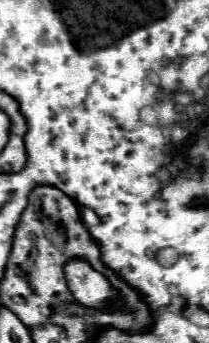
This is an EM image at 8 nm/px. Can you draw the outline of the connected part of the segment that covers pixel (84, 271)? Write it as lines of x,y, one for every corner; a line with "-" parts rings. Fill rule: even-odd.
70,260
64,274
74,298
84,306
102,306
106,300
116,298
108,280
82,260

